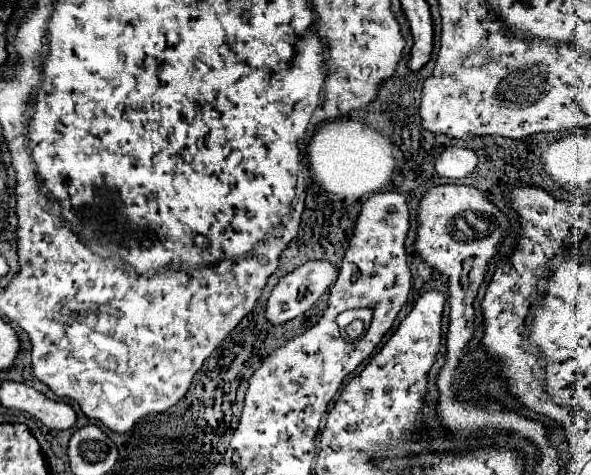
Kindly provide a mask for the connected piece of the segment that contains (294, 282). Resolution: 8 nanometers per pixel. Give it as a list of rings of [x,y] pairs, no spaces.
[[[310,260],[296,268],[294,272],[286,274],[272,290],[266,306],[266,318],[272,324],[284,324],[286,320],[292,320],[296,316],[302,316],[326,290],[332,286],[332,282],[338,278],[338,268],[328,260]]]

